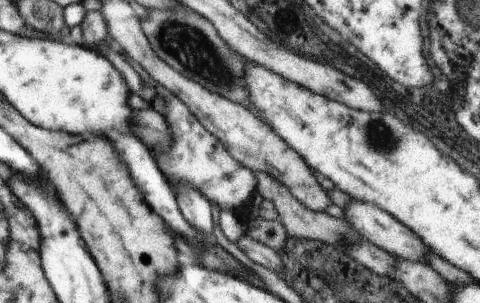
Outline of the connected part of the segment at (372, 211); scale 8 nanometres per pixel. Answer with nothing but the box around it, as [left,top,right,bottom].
[344,200,431,265]

